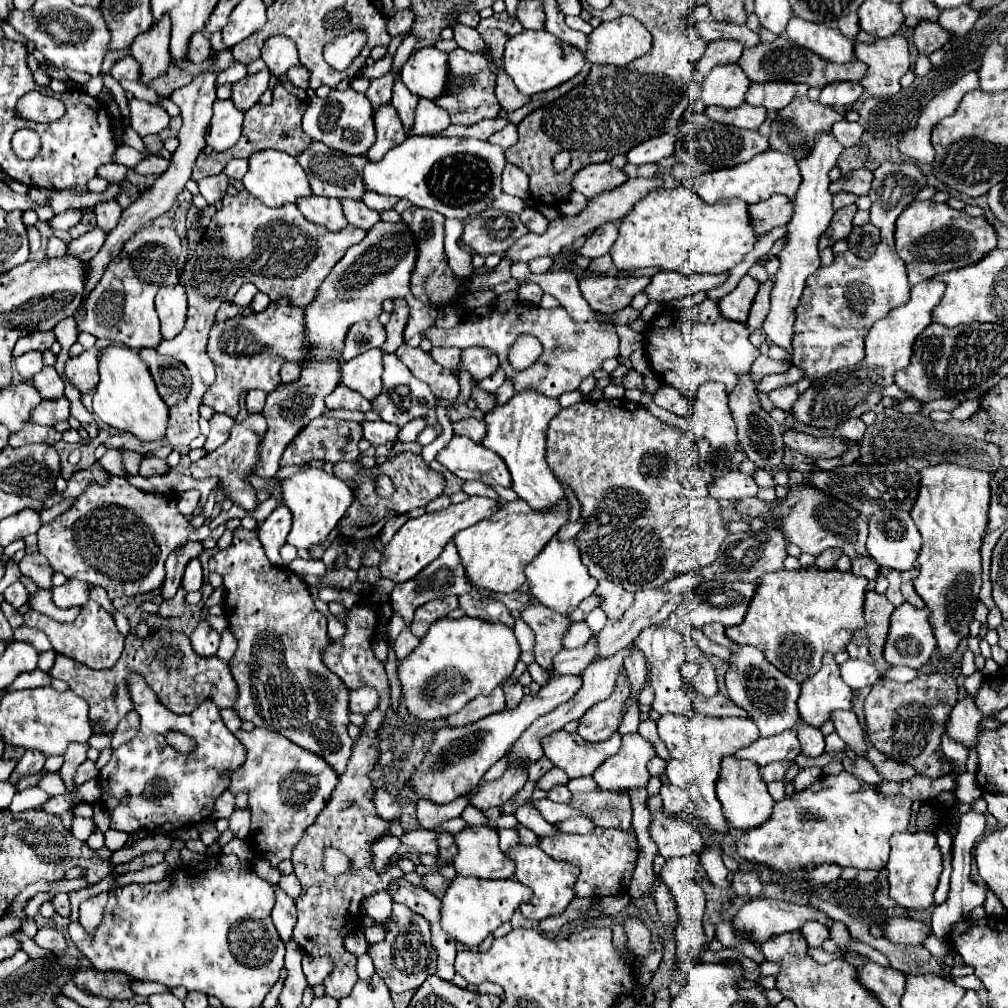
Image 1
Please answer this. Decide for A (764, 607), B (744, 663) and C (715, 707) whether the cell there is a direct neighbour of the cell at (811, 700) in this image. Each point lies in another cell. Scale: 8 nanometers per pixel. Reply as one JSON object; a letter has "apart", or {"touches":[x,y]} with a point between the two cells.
{"A":{"touches":[820,668]},"B":{"touches":[796,702]},"C":"apart"}

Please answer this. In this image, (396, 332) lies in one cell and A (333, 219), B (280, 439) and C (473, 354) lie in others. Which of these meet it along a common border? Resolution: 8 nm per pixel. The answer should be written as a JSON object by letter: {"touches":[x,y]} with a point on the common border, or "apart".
{"A":"apart","B":{"touches":[408,317]},"C":"apart"}

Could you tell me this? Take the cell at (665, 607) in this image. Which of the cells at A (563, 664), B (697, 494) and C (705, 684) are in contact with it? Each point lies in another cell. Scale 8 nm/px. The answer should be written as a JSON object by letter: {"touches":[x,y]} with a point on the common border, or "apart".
{"A":{"touches":[595,647]},"B":{"touches":[664,582]},"C":"apart"}

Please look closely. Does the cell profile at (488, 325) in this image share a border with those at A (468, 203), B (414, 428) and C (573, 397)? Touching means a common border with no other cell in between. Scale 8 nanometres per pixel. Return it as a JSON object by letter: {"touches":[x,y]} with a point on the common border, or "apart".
{"A":"apart","B":"apart","C":{"touches":[568,391]}}

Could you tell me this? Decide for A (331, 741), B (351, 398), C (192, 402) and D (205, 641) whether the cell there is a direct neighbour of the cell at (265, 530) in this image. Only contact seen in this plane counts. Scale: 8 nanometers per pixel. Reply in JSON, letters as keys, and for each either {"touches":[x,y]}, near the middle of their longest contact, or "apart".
{"A":{"touches":[266,553]},"B":"apart","C":"apart","D":"apart"}

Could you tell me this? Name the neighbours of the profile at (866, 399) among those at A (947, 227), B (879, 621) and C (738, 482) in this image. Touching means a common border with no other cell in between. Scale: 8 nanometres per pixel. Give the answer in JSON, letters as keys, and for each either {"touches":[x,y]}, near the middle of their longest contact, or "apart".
{"A":{"touches":[924,280]},"B":"apart","C":"apart"}

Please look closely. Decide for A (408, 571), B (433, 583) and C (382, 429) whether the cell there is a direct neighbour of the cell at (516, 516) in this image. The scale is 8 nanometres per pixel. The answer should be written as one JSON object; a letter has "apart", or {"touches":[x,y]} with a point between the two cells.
{"A":{"touches":[477,521]},"B":{"touches":[462,564]},"C":"apart"}

